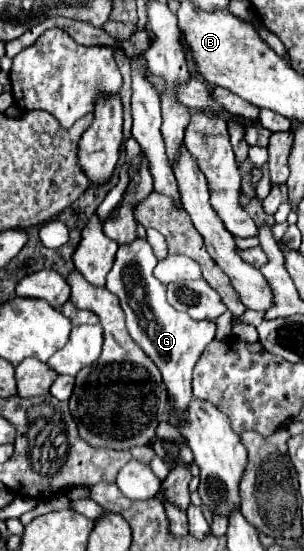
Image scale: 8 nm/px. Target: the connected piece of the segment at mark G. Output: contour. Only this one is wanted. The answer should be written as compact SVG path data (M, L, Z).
M136 238L130 244L122 244L116 252L112 270L106 276L106 288L118 296L126 314L130 336L162 372L164 384L174 400L174 412L180 412L182 416L188 400L192 400L192 368L204 348L214 340L216 324L208 320L192 320L188 314L174 310L166 300L166 286L152 274L156 264L158 260L146 238Z

